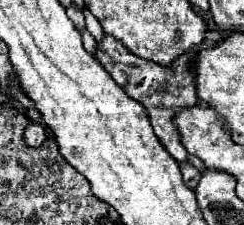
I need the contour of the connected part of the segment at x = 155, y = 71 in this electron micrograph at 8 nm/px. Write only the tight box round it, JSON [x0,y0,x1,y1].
[95,35,215,109]

